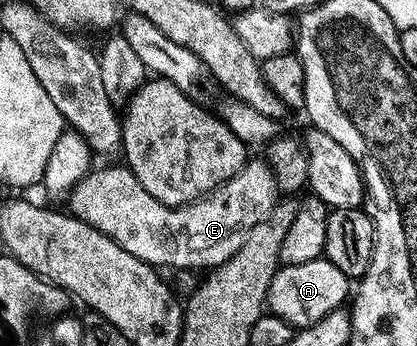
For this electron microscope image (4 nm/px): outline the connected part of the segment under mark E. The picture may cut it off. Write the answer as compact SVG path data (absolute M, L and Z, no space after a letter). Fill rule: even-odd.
M263 157L254 158L245 161L244 166L234 177L226 179L211 194L206 194L203 198L188 203L187 206L167 206L154 200L154 196L150 196L150 192L146 192L146 188L138 184L134 172L124 164L108 166L105 170L93 169L73 187L66 200L72 205L69 207L76 217L110 236L122 248L126 248L126 252L138 256L138 260L148 263L149 266L153 268L173 266L176 270L204 272L230 260L230 256L234 256L234 252L242 248L249 232L262 220L269 218L277 204L276 171Z

